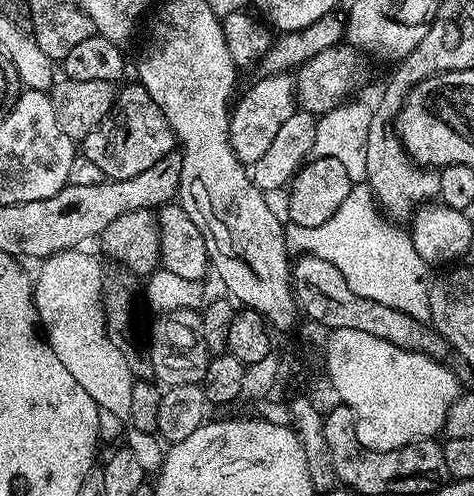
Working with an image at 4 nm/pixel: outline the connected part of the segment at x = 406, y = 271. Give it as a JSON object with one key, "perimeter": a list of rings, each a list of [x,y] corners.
{"perimeter":[[[366,184],[352,185],[345,204],[325,224],[317,228],[305,228],[294,224],[286,227],[287,245],[292,251],[311,254],[321,260],[329,260],[345,277],[349,288],[357,296],[377,300],[377,304],[389,304],[405,316],[424,324],[430,323],[429,292],[433,281],[432,267],[417,254],[413,240],[402,225],[388,220],[375,201],[375,194]]]}

